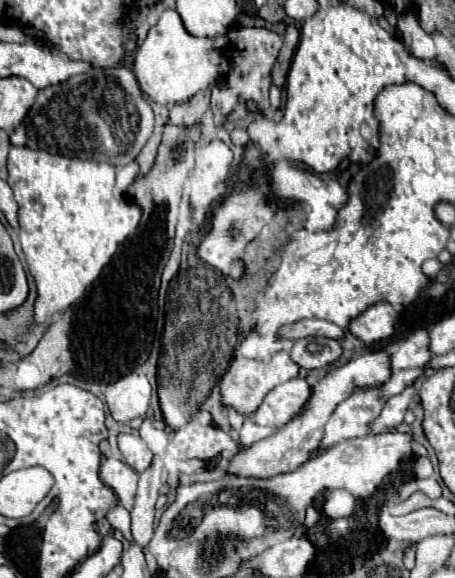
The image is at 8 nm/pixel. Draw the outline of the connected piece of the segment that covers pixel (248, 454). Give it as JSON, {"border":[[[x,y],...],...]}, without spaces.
{"border":[[[367,352],[367,354],[361,354],[349,360],[347,364],[339,368],[329,370],[319,380],[311,382],[311,396],[305,402],[303,410],[293,420],[289,420],[285,426],[277,428],[273,436],[241,448],[229,460],[227,474],[245,476],[245,478],[273,478],[277,474],[285,474],[285,472],[293,472],[301,468],[307,460],[311,460],[317,454],[317,448],[323,436],[323,426],[327,418],[331,416],[331,412],[335,410],[335,406],[343,398],[347,398],[355,386],[379,386],[379,382],[387,380],[387,374],[391,374],[391,366],[387,366],[387,358],[389,356],[385,352]]]}

